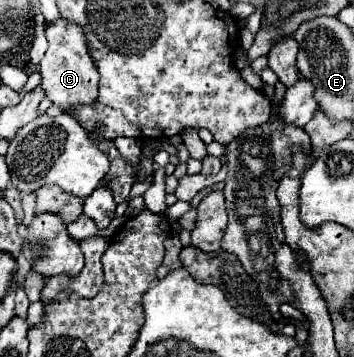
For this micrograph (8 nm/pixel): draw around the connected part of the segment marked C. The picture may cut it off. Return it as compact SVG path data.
M59 18L57 22L47 24L45 36L49 40L49 48L45 52L45 58L39 64L39 74L41 74L39 88L65 114L75 116L73 106L89 106L97 100L99 72L87 52L87 44L85 44L85 36L83 36L81 28Z

